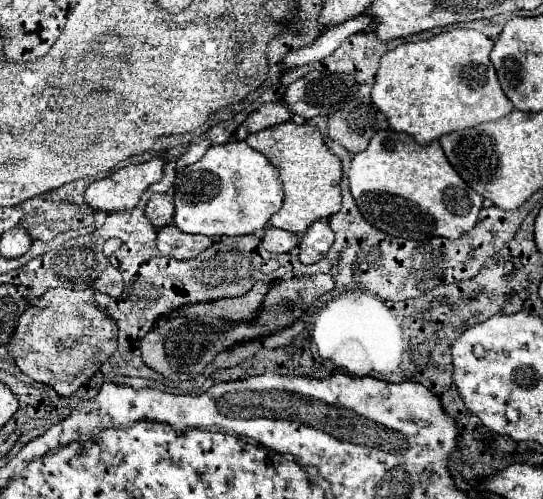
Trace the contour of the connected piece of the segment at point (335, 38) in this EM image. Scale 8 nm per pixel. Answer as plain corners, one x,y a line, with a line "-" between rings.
362,16
352,18
344,24
336,24
332,28
324,28
312,44
288,52
282,60
282,68
290,70
290,68
296,68
302,64
322,62
326,56
330,56
340,46
340,42
344,42
348,36
362,32
362,30
368,30
368,18
362,18

